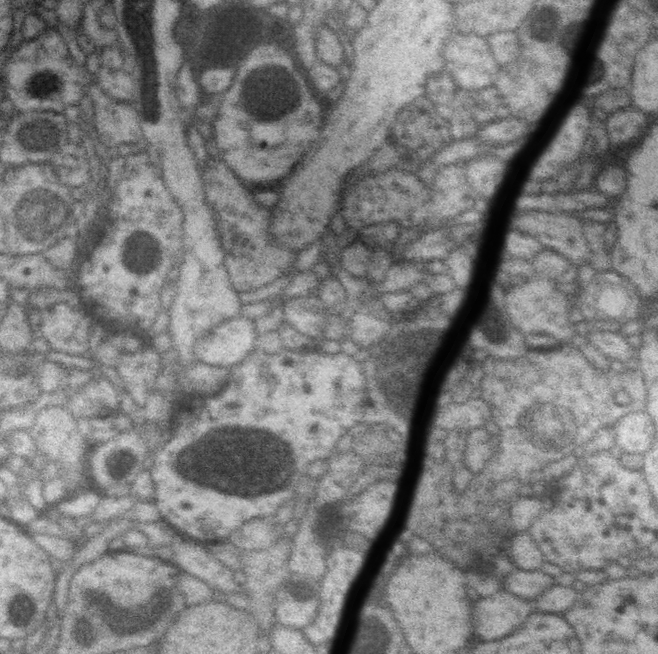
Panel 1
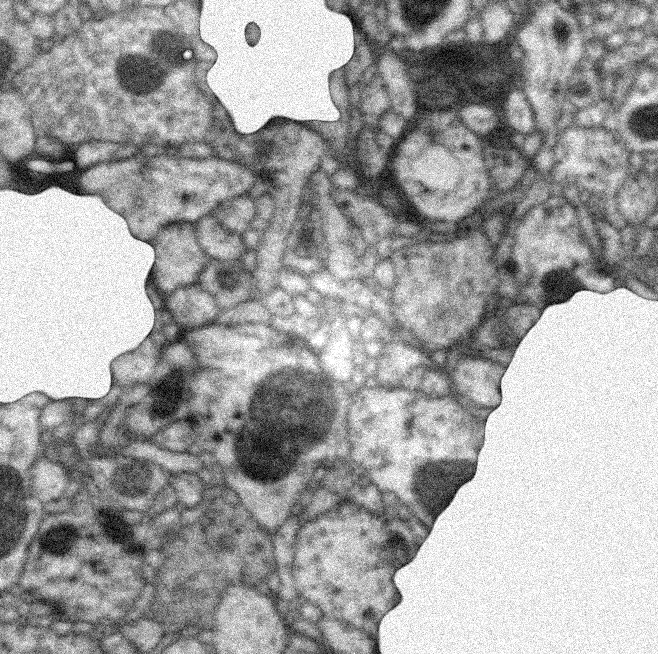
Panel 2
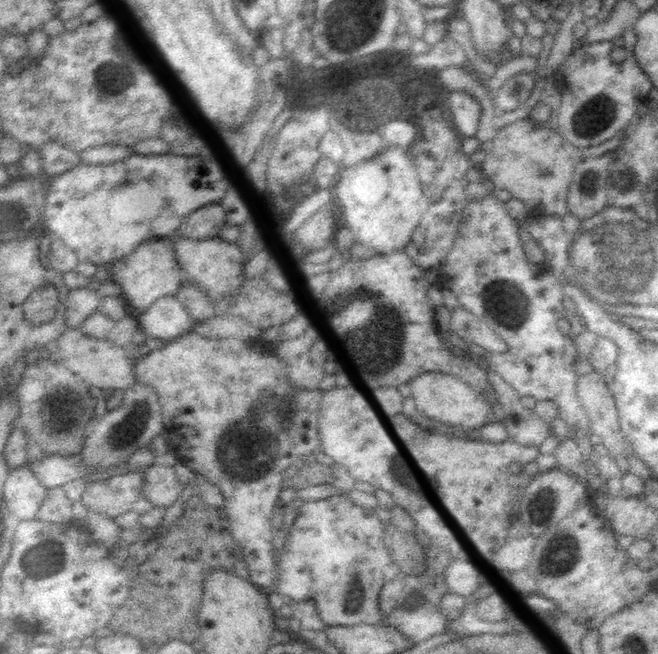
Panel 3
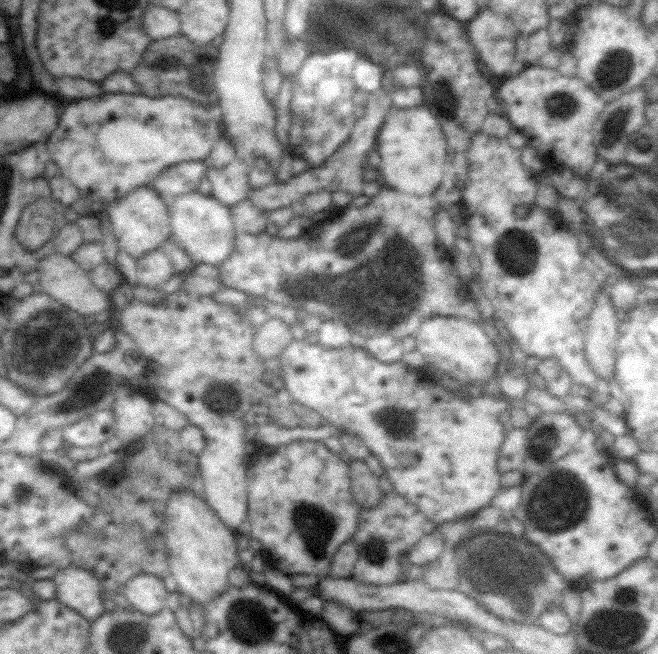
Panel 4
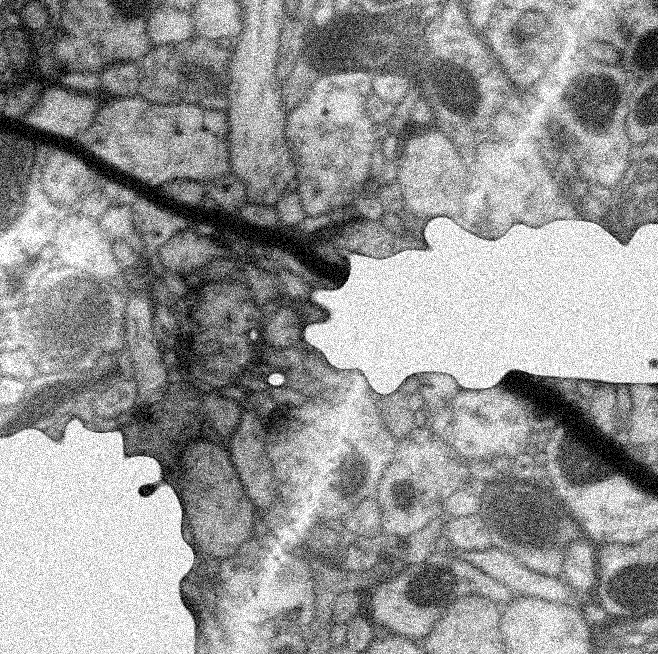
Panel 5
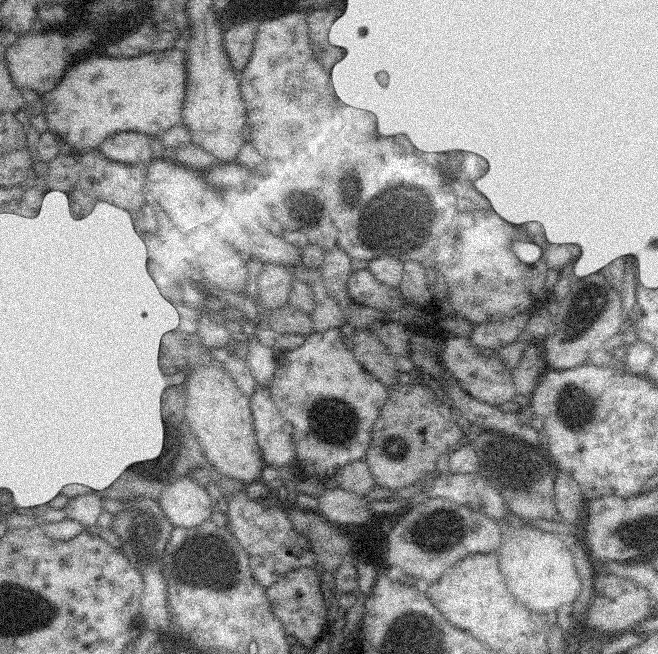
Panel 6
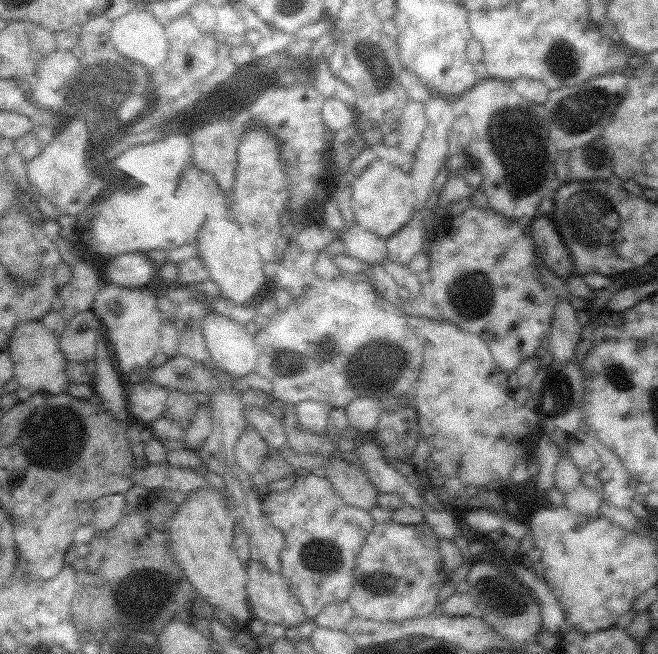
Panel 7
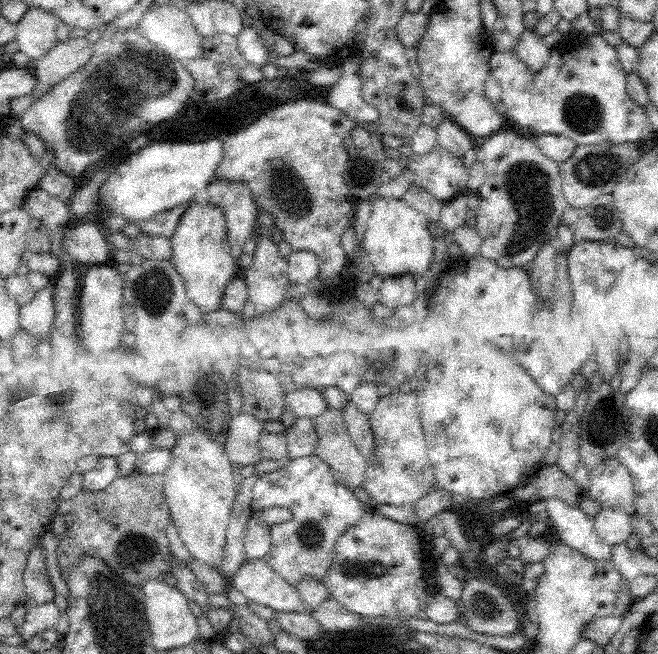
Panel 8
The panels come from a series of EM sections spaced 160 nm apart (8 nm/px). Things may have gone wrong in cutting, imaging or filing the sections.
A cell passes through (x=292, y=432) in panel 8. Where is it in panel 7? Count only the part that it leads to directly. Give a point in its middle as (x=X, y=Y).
(x=300, y=440)

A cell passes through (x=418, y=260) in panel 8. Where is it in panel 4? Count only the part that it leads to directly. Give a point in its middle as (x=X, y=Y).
(x=413, y=151)

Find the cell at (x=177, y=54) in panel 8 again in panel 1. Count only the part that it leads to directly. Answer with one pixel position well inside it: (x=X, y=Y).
(x=469, y=65)

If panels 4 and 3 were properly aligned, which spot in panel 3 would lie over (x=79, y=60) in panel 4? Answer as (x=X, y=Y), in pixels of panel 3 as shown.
(x=87, y=117)

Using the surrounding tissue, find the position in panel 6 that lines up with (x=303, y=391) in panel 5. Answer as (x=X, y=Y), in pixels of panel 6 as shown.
(x=303, y=338)

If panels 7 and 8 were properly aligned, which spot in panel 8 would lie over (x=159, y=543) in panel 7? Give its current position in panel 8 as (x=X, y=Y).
(x=153, y=512)

